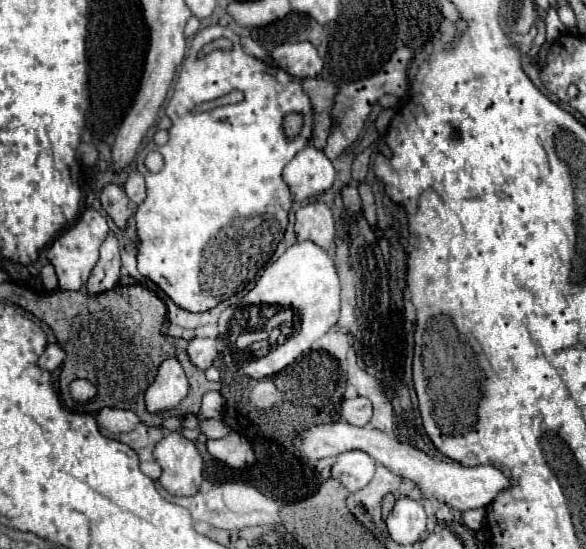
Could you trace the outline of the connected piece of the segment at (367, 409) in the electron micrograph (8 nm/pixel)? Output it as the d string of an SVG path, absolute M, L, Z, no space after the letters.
M351 398L341 404L341 414L347 422L355 426L365 426L373 416L373 404L369 398Z

